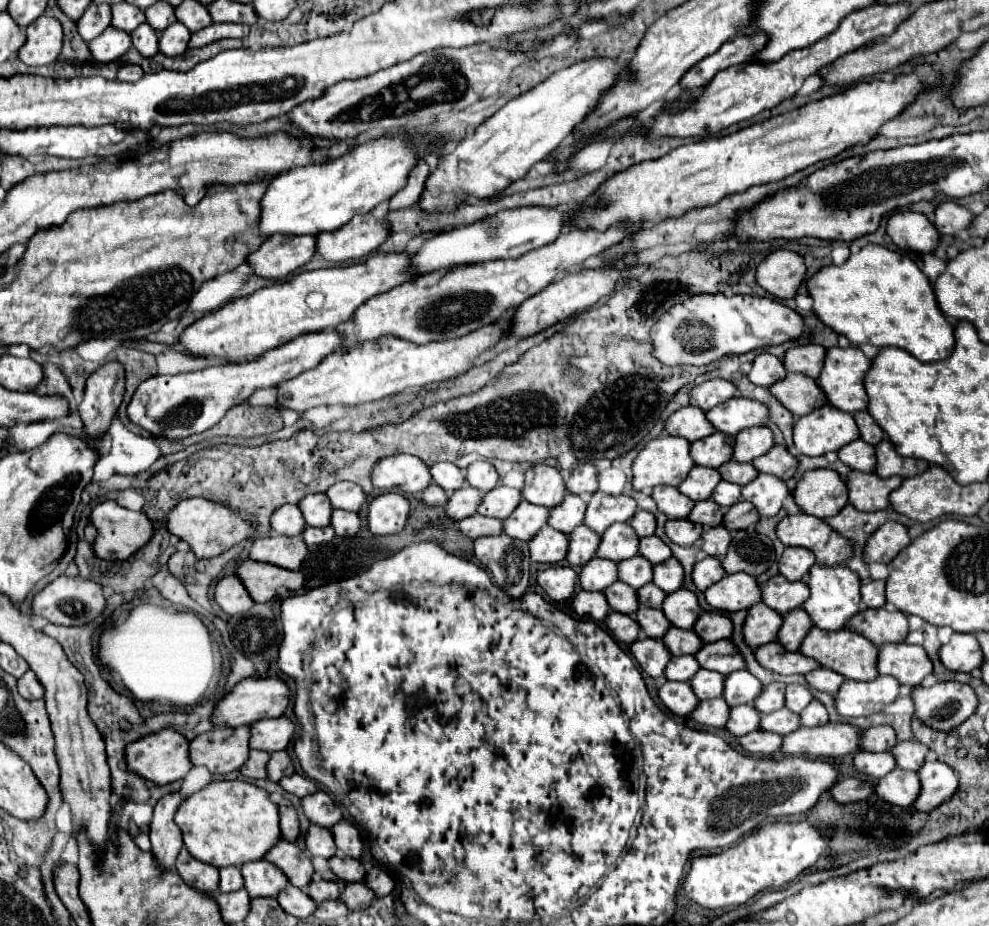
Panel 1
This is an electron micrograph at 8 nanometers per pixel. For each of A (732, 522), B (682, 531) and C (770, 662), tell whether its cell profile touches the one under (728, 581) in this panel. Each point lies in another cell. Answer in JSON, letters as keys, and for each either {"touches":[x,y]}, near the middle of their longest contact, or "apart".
{"A":"apart","B":"apart","C":"apart"}

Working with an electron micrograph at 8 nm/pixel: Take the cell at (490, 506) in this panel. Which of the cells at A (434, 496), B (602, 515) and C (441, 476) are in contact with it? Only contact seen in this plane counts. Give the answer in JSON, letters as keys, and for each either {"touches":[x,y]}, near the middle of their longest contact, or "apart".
{"A":"apart","B":"apart","C":"apart"}

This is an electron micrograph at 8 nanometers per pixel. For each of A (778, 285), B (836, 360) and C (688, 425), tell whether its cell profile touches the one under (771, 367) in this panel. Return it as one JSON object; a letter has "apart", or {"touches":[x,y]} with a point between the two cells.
{"A":"apart","B":"apart","C":"apart"}

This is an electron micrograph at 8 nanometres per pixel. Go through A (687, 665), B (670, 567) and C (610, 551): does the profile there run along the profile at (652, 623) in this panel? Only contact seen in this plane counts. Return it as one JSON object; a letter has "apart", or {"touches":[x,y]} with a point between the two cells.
{"A":"apart","B":"apart","C":"apart"}

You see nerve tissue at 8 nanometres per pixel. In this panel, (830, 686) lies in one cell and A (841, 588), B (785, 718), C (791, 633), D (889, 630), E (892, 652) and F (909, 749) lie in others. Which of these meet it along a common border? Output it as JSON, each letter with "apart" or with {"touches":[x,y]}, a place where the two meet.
{"A":"apart","B":"apart","C":"apart","D":"apart","E":"apart","F":"apart"}

